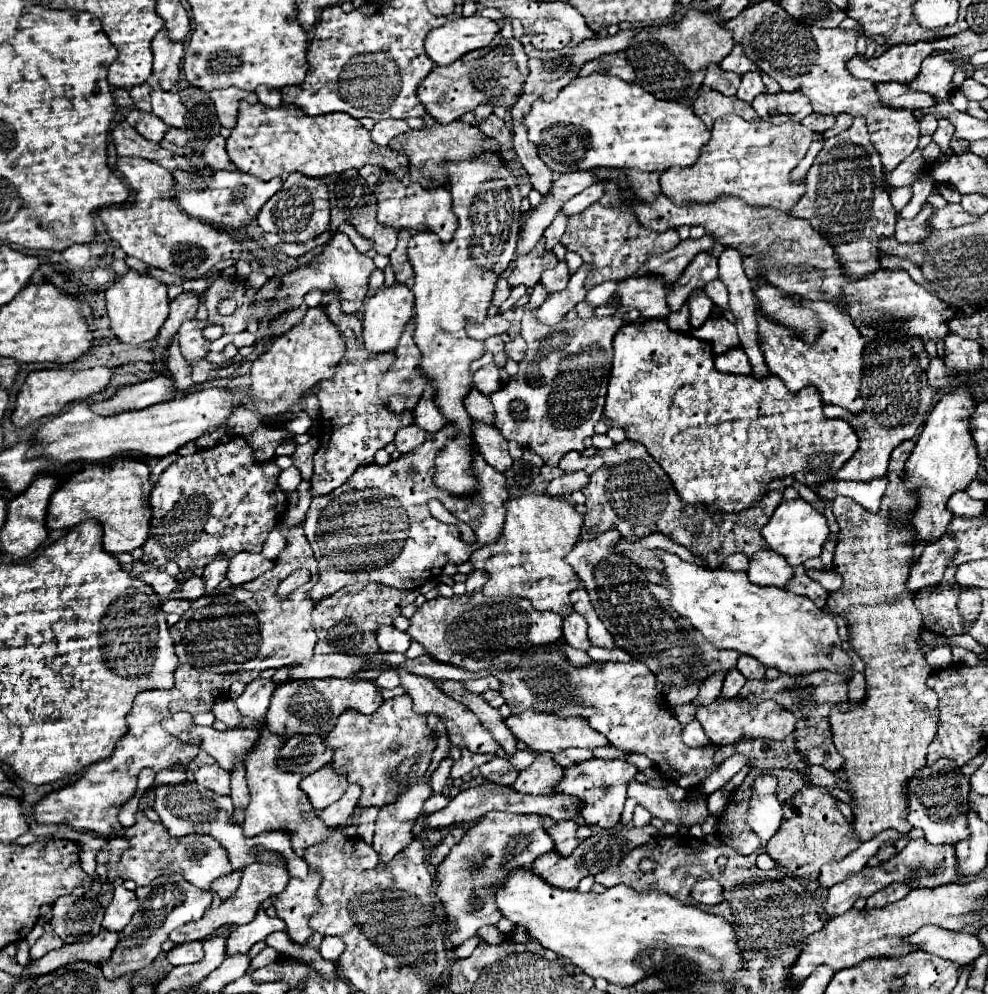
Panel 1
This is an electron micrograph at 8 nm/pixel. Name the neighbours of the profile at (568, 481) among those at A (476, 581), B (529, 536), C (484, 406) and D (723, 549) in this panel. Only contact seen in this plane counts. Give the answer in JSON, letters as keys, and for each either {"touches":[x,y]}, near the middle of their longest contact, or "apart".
{"A":"apart","B":{"touches":[553,495]},"C":"apart","D":{"touches":[588,482]}}

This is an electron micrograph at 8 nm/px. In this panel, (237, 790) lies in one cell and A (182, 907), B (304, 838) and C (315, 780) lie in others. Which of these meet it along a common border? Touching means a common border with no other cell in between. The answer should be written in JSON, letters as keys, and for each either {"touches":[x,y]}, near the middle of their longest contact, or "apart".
{"A":"apart","B":{"touches":[248,791]},"C":"apart"}

